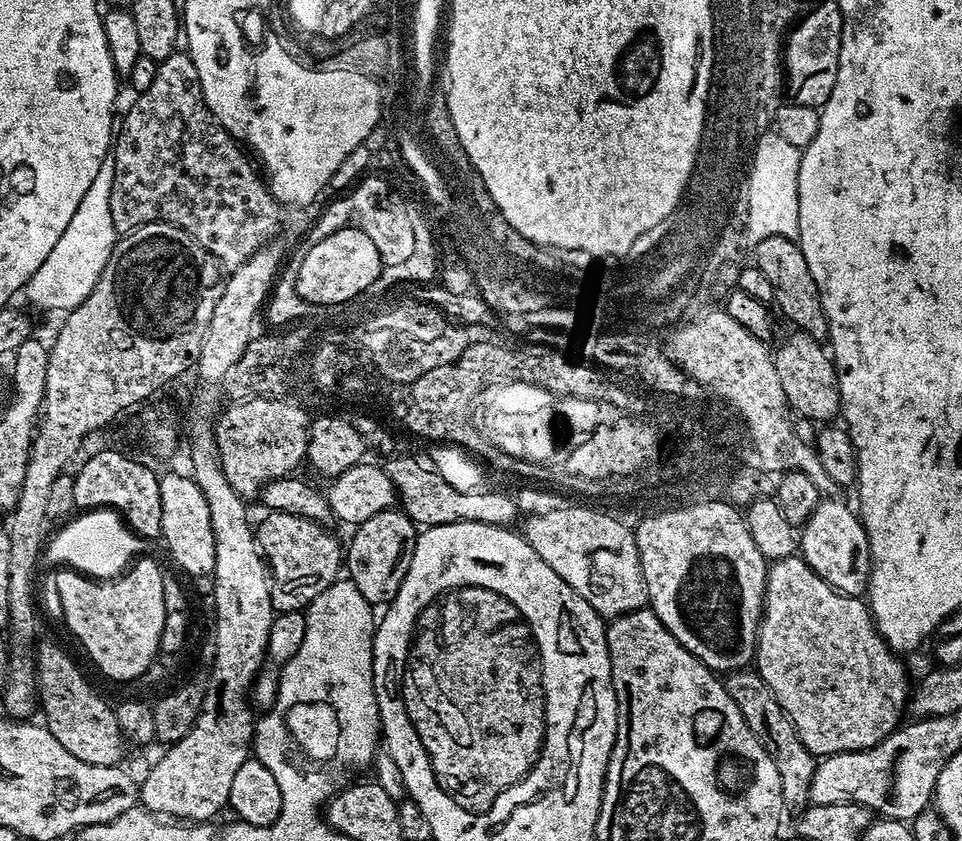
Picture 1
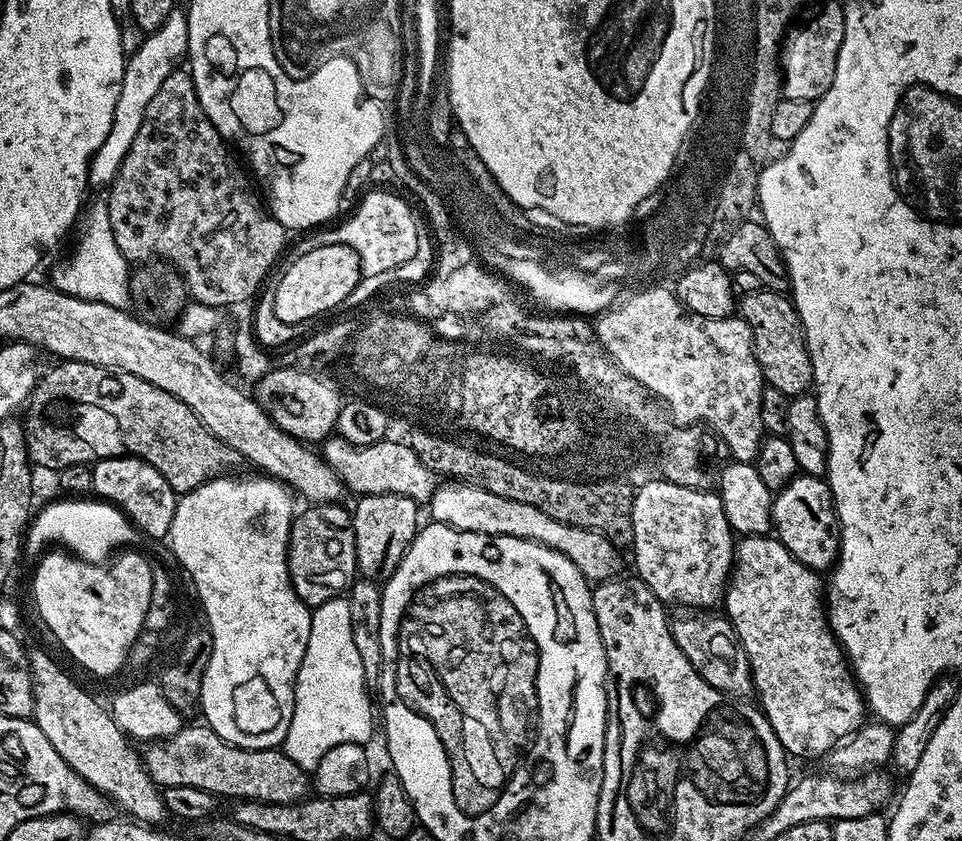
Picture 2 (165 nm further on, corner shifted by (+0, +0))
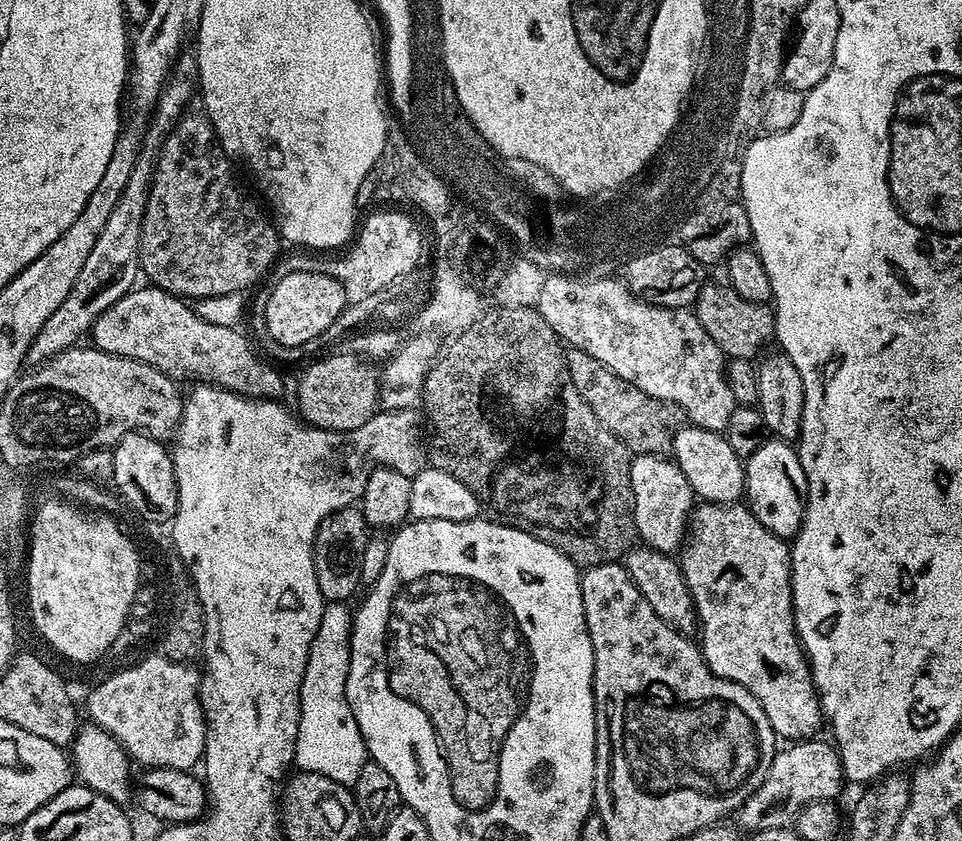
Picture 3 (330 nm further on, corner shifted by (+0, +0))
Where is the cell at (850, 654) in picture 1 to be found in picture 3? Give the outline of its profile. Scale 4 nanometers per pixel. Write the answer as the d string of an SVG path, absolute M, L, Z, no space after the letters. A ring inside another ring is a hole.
M700 502L690 513L690 531L678 559L696 603L698 647L709 670L754 694L781 741L815 737L822 728L820 699L796 636L789 545L766 530L743 503Z

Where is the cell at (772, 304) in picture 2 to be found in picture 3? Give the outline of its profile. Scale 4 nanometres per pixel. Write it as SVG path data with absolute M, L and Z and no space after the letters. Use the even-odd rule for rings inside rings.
M720 274L717 280L705 279L694 311L702 330L706 330L706 334L714 338L725 357L733 360L755 361L769 347L767 344L773 343L776 335L775 311L768 304L755 304L738 298L738 290L734 290L734 286L728 284L728 277L724 274Z

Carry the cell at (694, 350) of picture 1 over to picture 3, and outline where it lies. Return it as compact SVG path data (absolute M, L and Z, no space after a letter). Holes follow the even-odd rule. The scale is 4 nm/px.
M563 271L545 275L539 299L534 306L542 314L542 318L546 318L550 330L554 330L554 334L565 345L577 352L590 354L611 372L618 374L618 378L638 386L638 390L659 400L667 400L687 419L689 416L692 419L689 421L695 427L723 433L738 405L728 385L724 352L716 345L714 338L710 338L710 334L702 330L695 311L687 308L663 308L637 300L636 295L620 278L607 280L600 276L597 280L583 280L576 275L578 274L565 274Z

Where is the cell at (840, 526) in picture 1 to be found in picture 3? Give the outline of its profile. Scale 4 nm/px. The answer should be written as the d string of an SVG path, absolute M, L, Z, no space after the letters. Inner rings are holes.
M765 439L744 466L744 496L746 506L775 536L791 538L800 531L804 521L804 505L808 498L806 474L802 470L800 453L787 440Z

